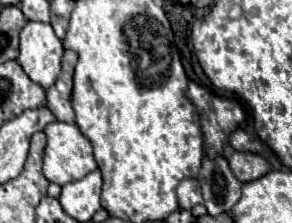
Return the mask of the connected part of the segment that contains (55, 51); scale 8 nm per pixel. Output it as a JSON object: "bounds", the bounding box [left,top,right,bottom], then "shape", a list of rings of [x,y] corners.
{"bounds":[17,21,63,89],"shape":[[[29,21],[21,31],[21,53],[17,63],[31,81],[47,89],[61,73],[63,51],[61,39],[55,35],[49,23]]]}

